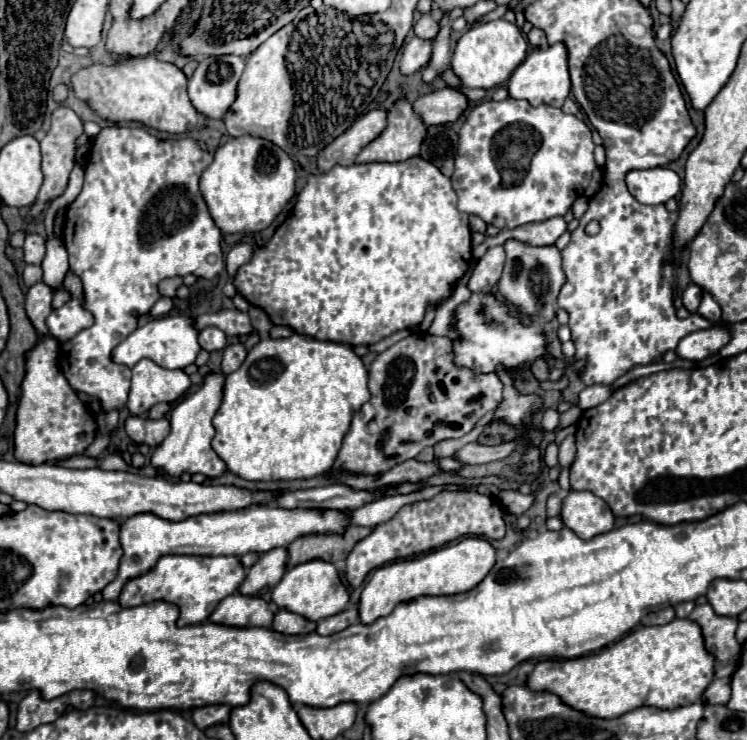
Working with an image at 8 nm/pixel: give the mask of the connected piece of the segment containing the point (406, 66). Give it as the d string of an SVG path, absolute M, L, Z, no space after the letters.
M411 38L407 42L407 46L403 48L401 62L399 62L399 70L401 70L401 74L415 74L429 60L431 60L431 42L429 40Z

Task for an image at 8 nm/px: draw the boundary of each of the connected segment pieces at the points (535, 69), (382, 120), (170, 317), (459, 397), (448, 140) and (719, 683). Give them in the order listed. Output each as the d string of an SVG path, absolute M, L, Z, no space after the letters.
M557 42L543 50L541 48L531 50L531 54L523 60L523 64L511 74L507 88L509 88L511 98L523 98L523 100L529 100L531 104L551 104L555 108L561 108L565 98L571 92L565 44Z
M379 108L359 116L359 120L355 120L355 124L347 128L347 132L337 136L327 148L323 148L323 152L319 152L317 156L319 172L327 172L337 164L351 166L357 154L361 152L361 148L367 146L371 140L375 140L375 136L383 132L385 124L387 124L387 114L385 110Z
M167 314L161 318L147 320L145 326L139 326L133 334L129 334L115 350L113 350L113 360L117 364L125 366L135 366L139 360L149 358L155 364L163 368L185 368L195 362L201 346L197 342L199 330L195 328L195 316L185 316L185 314Z
M413 334L413 336L407 336L403 340L399 340L397 344L393 344L391 348L387 348L385 352L381 352L371 368L369 368L369 392L371 392L371 400L365 402L353 416L353 422L351 422L351 428L343 440L343 446L339 450L339 456L337 456L337 464L341 470L347 470L347 472L353 472L355 476L383 476L387 470L391 470L393 466L405 462L405 460L411 460L415 458L423 448L427 446L435 446L437 442L441 440L447 440L447 438L461 438L465 436L469 430L473 430L473 426L487 414L487 412L493 412L501 400L503 400L503 384L499 380L499 376L495 372L475 372L473 368L459 368L455 362L453 362L453 342L449 338L441 338L441 336L433 336L433 334Z
M429 126L421 146L421 158L435 164L445 176L453 172L457 132L451 126Z
M717 678L711 682L711 686L705 690L705 702L709 704L727 704L731 696L731 678Z

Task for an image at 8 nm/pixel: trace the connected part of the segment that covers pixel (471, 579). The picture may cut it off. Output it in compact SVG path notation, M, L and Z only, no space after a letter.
M463 538L457 544L443 546L427 556L413 560L399 560L377 568L365 584L359 600L359 618L363 624L371 624L381 616L393 612L399 602L407 602L417 596L443 596L461 594L475 588L495 564L495 548L485 538Z

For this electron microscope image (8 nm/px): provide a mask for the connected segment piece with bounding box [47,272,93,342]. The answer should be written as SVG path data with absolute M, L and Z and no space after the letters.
M69 272L65 276L65 288L73 294L73 298L67 304L63 304L61 308L53 310L51 316L47 318L49 334L55 336L59 342L67 342L77 332L81 332L83 328L89 328L93 324L91 314L83 308L83 302L81 302L83 288L79 284L79 278L73 272Z

